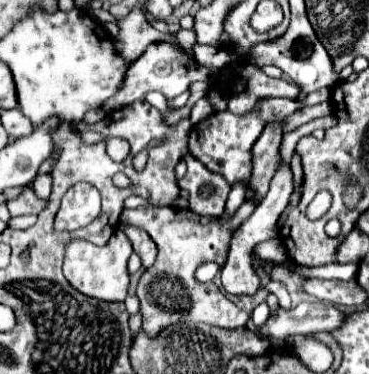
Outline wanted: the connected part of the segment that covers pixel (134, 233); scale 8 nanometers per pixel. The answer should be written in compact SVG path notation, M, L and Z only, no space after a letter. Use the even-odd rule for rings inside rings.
M119 226L125 234L127 234L127 238L131 240L131 244L133 244L133 250L141 256L141 260L143 260L143 268L149 268L149 266L153 266L153 262L155 262L155 258L157 258L157 246L155 246L155 242L149 238L149 234L145 234L143 230L137 230L137 228L133 228L133 226Z

